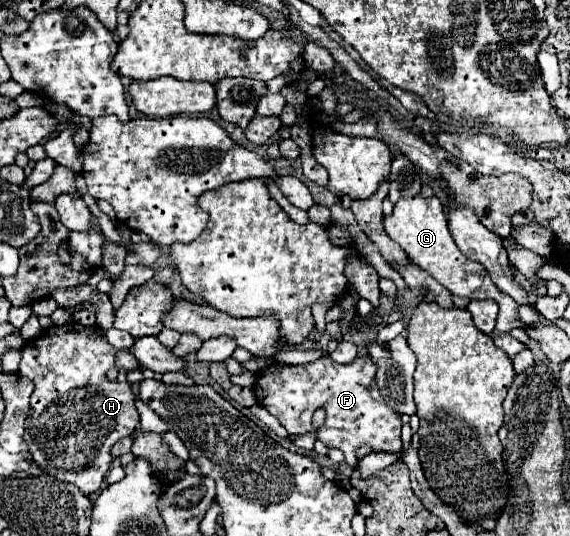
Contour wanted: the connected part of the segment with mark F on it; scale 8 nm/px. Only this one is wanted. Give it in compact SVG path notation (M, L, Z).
M369 355L357 357L353 363L339 365L331 357L307 365L285 365L271 363L257 373L255 397L261 407L265 407L291 435L303 435L313 431L311 417L317 409L325 409L325 425L317 429L319 441L327 447L337 447L345 453L349 467L357 467L355 449L369 443L375 451L401 451L401 415L385 403L377 383L377 367Z

